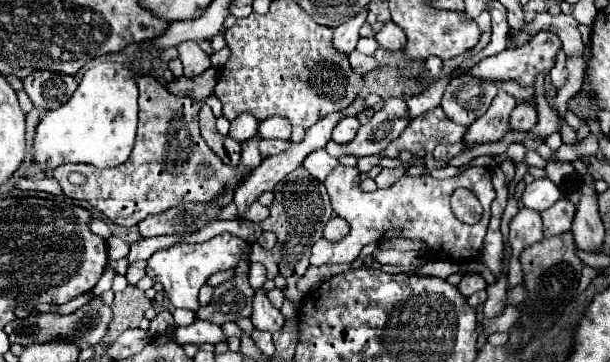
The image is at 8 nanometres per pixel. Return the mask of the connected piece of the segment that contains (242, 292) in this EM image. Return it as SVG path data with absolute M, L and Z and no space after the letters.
M243 261L241 265L237 265L235 271L237 275L231 281L225 281L219 287L215 287L209 307L201 307L197 311L197 319L207 319L211 323L223 325L241 317L251 317L253 289L247 281L249 263Z

